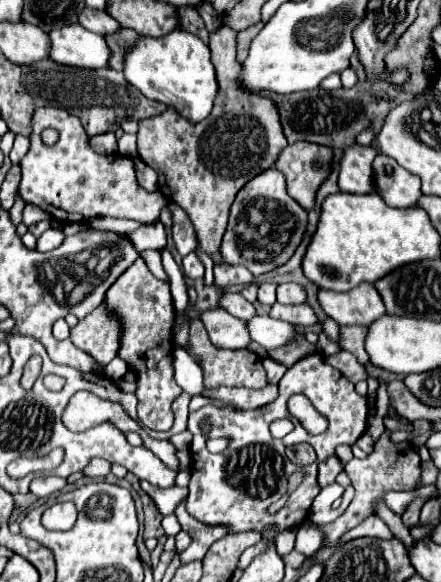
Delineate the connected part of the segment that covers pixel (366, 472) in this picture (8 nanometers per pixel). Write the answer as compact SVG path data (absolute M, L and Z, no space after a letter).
M384 431L384 435L376 441L374 451L364 461L360 461L360 459L348 461L346 467L344 467L344 471L348 473L356 495L354 495L354 501L348 505L348 509L334 523L322 525L322 531L326 533L326 541L324 543L336 541L342 533L346 533L348 529L356 527L368 515L372 515L374 513L372 511L372 503L382 501L384 491L388 491L388 489L394 489L394 491L412 491L416 487L418 479L420 479L422 463L420 463L420 455L416 453L416 449L408 441L404 441L404 443L392 443L388 439L388 431Z

